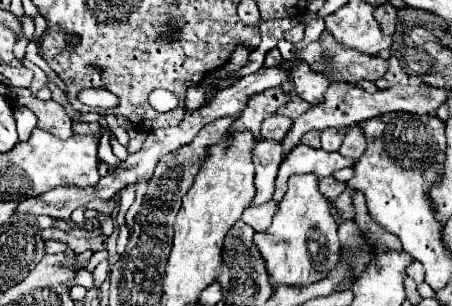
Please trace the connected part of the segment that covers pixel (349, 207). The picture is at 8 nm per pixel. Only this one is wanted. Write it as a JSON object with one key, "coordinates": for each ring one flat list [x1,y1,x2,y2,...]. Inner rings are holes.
{"coordinates":[[346,188,334,202,332,202,332,206,334,206,334,210,336,210,336,214,338,214,338,218,342,220,342,222,352,222,354,218,356,218,356,210,354,210,354,204,352,204,352,196,356,194,356,188]]}

